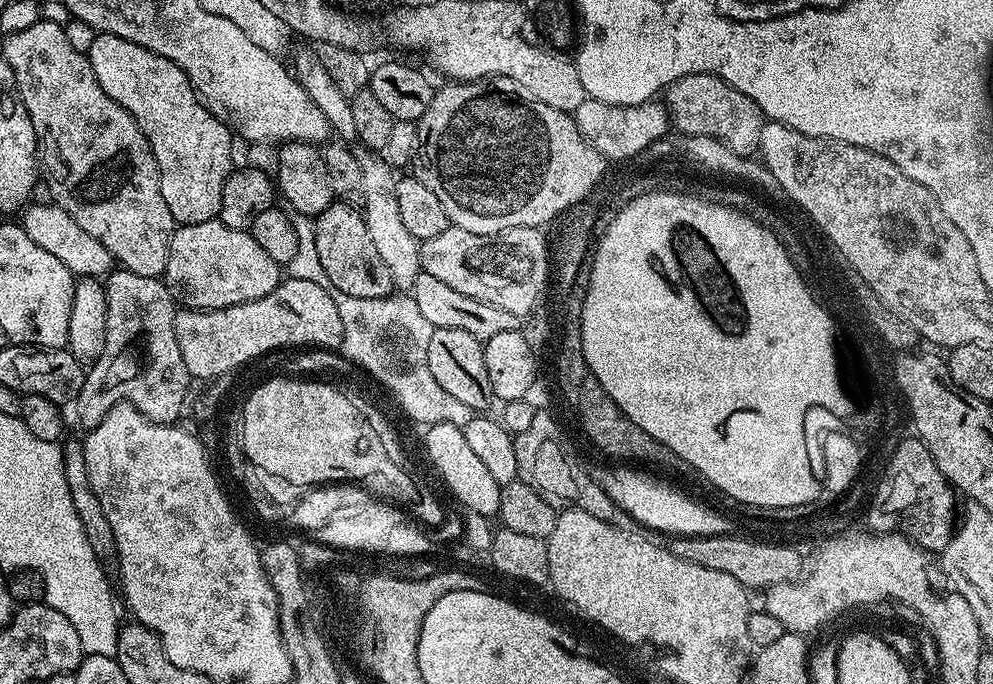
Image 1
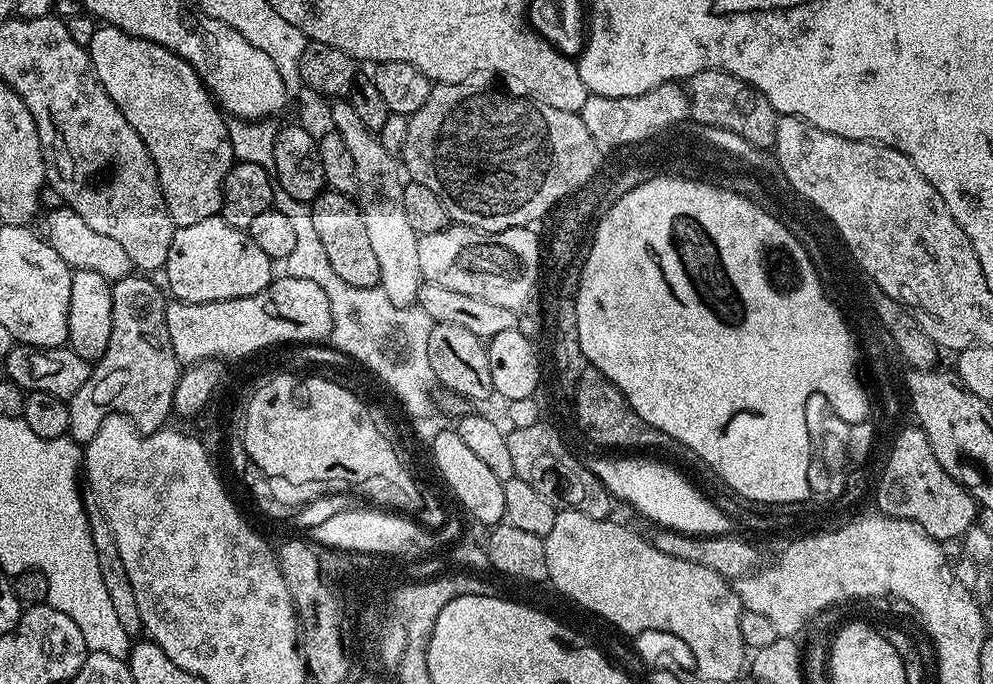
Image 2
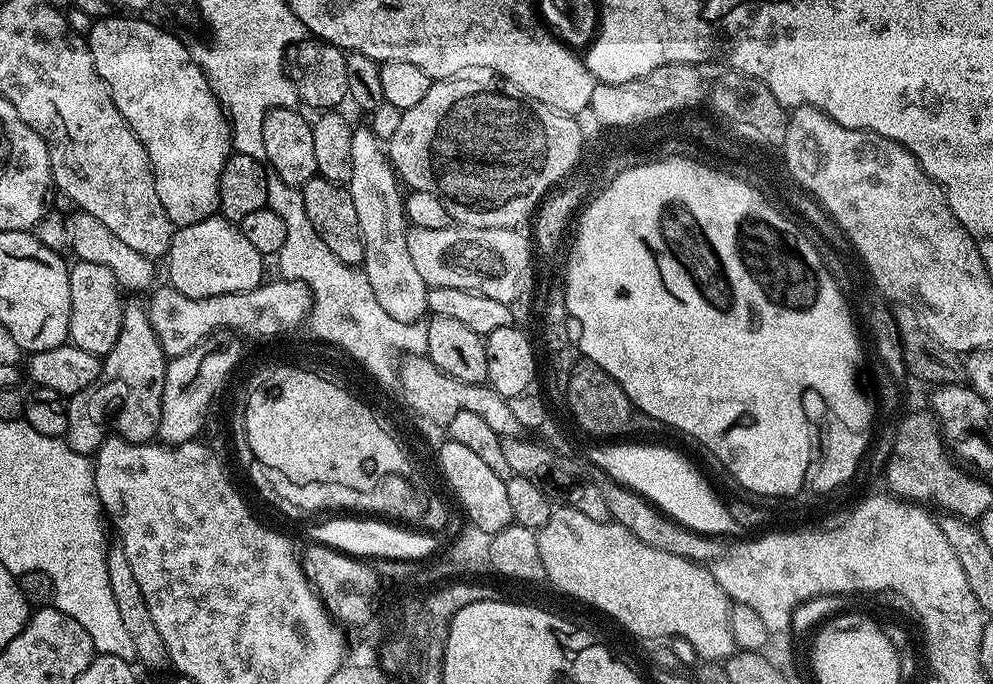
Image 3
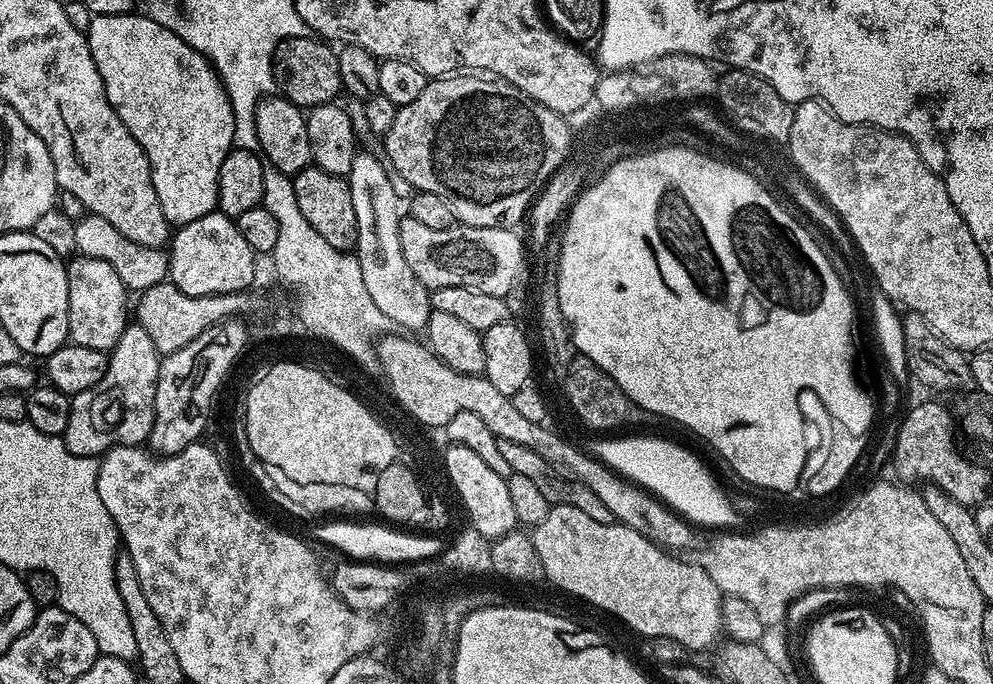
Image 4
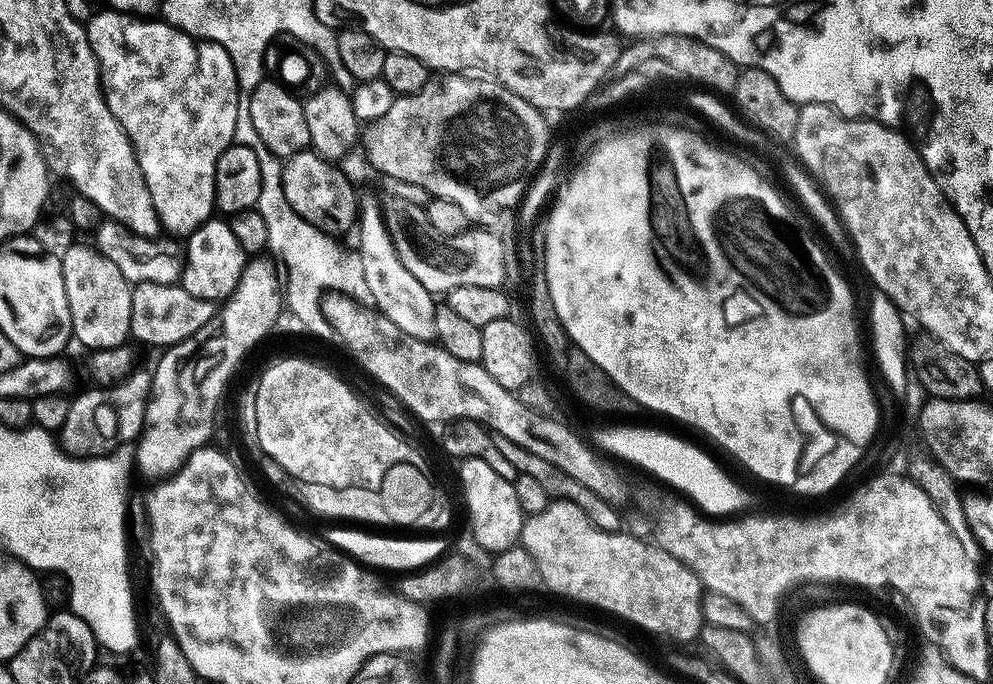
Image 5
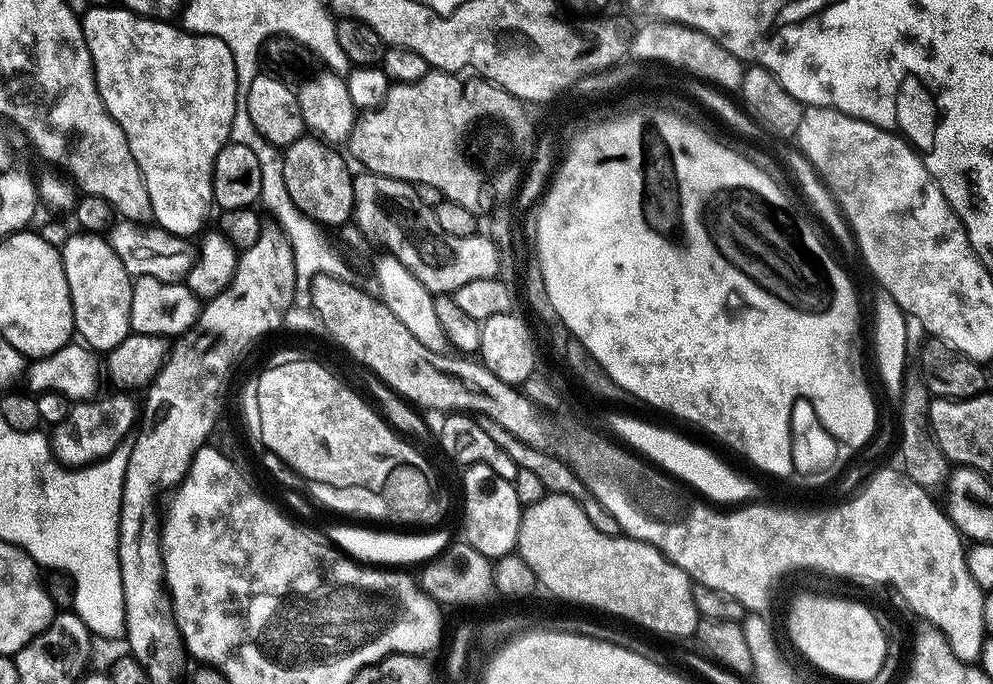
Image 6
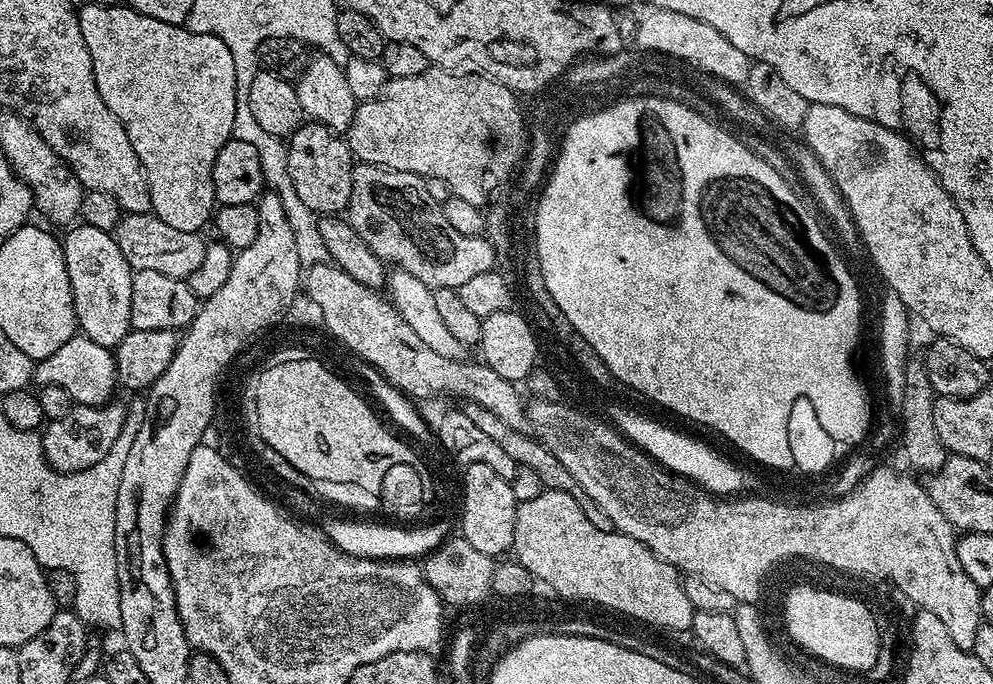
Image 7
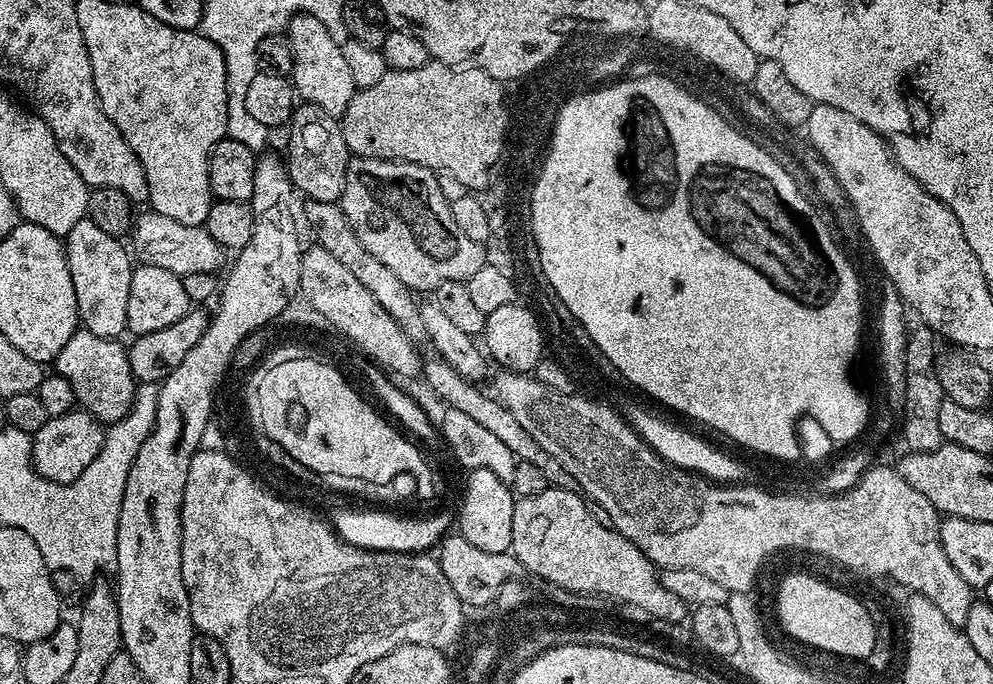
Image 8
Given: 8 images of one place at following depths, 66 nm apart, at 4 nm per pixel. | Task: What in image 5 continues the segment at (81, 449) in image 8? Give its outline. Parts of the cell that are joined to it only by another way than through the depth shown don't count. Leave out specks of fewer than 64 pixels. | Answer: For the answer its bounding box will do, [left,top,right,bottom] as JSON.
[58,371,152,458]

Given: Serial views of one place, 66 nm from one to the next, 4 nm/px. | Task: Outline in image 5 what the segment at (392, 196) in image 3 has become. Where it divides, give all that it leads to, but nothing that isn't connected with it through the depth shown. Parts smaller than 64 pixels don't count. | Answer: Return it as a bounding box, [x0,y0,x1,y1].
[358,201,437,340]

